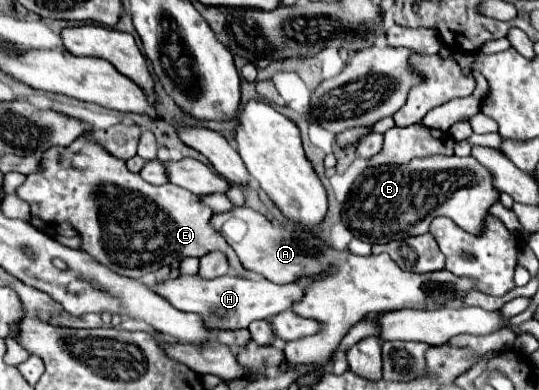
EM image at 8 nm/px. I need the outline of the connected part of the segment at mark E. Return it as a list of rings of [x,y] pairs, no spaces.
[[[91,135],[75,139],[69,147],[49,147],[49,151],[43,151],[41,169],[37,169],[33,175],[27,175],[27,181],[17,189],[17,197],[27,201],[33,217],[41,219],[43,223],[53,227],[57,227],[59,223],[73,225],[83,237],[81,249],[119,275],[141,279],[141,275],[155,273],[165,265],[179,263],[185,257],[201,257],[209,251],[225,253],[229,265],[239,275],[245,273],[241,261],[237,259],[237,255],[233,255],[233,249],[223,241],[217,231],[209,227],[207,221],[211,219],[213,211],[207,205],[199,203],[197,195],[171,183],[159,187],[149,185],[141,179],[141,175],[131,173],[125,161],[117,159],[115,155],[109,155],[109,151],[105,151],[97,141],[93,141]]]

